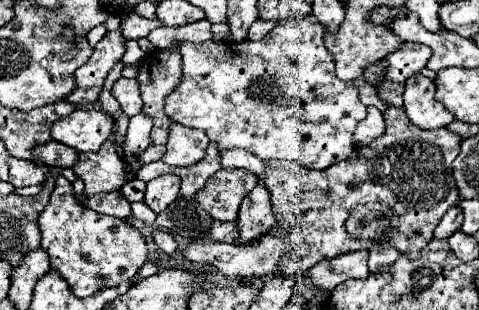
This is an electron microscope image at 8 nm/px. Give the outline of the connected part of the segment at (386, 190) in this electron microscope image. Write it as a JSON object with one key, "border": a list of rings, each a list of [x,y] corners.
{"border":[[[388,105],[384,111],[386,133],[374,139],[370,145],[356,149],[348,159],[316,171],[288,161],[266,161],[266,187],[276,213],[276,223],[288,235],[294,245],[292,257],[284,263],[282,275],[298,277],[324,259],[350,253],[354,249],[370,249],[376,241],[390,241],[396,251],[410,259],[420,259],[422,249],[432,239],[436,223],[458,201],[456,183],[452,179],[452,161],[460,151],[460,137],[448,129],[422,131],[408,123],[402,107]]]}

